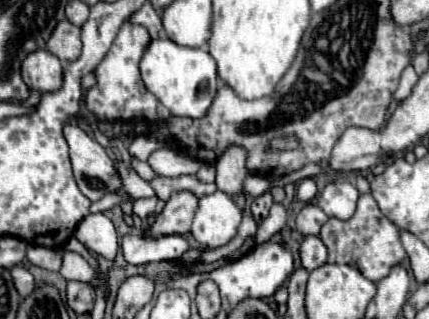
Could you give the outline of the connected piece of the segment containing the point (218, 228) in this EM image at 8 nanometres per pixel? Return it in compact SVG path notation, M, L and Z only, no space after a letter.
M217 190L199 200L191 234L199 246L213 250L227 244L237 234L239 224L241 210L225 192Z

